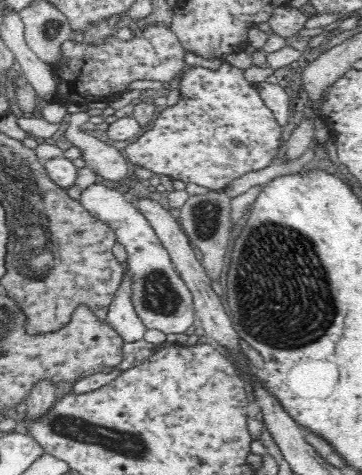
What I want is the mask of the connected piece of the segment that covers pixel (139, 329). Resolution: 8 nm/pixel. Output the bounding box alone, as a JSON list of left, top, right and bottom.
[106,276,145,344]

